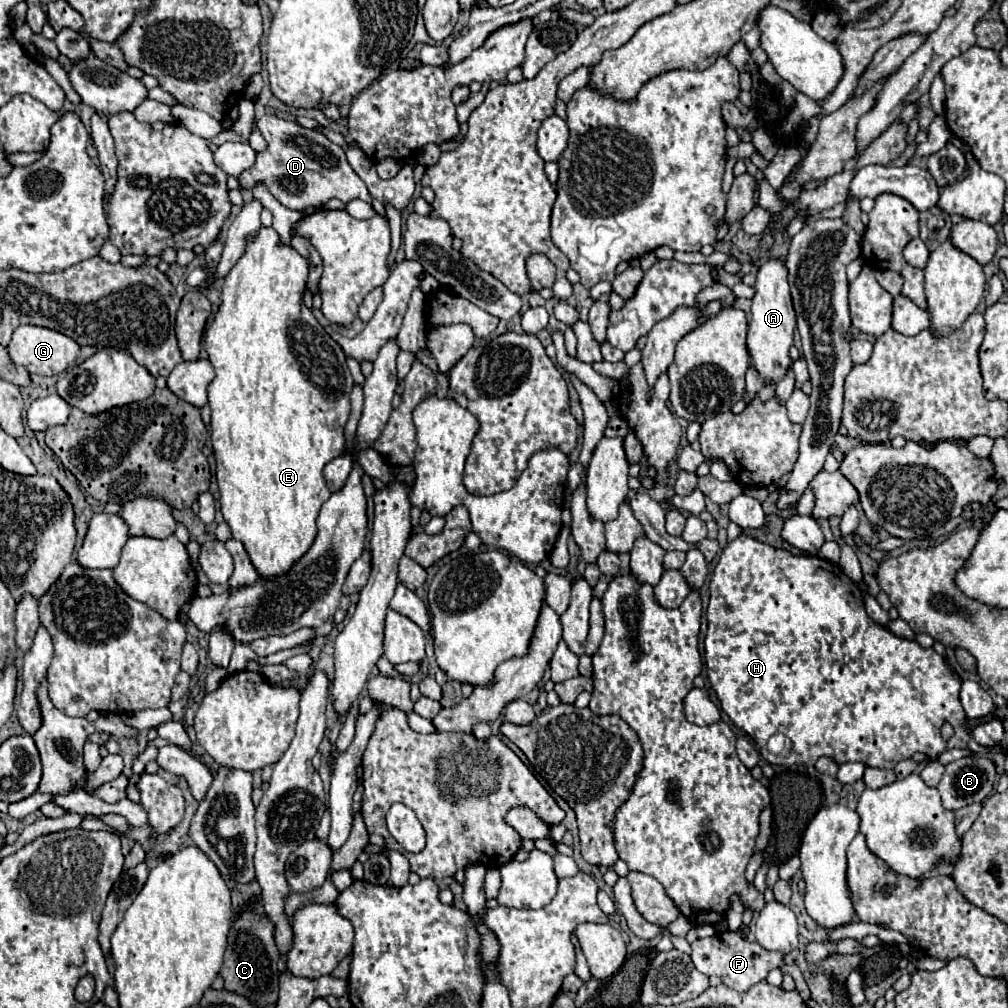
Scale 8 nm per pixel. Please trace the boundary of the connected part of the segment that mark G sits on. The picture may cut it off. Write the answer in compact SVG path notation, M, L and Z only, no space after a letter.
M20 325L12 335L8 353L16 365L24 365L30 373L56 375L56 373L66 371L68 365L76 363L76 359L80 355L80 345L74 339L70 339L58 331L38 327L38 325Z

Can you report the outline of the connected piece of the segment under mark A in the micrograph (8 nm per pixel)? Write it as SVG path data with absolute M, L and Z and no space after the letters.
M768 259L762 263L758 269L758 279L754 285L754 299L752 299L752 319L748 327L748 351L750 351L750 361L764 377L768 383L778 383L786 367L792 365L792 359L788 357L788 349L792 345L792 335L796 329L796 315L792 307L792 297L790 297L790 287L788 287L788 269L784 261L780 259Z

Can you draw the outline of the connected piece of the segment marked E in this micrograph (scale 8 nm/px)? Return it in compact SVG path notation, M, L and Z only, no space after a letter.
M260 227L256 235L246 237L244 255L226 275L220 309L204 337L204 347L216 373L208 385L208 405L212 409L210 429L216 455L220 511L230 525L232 537L244 543L252 565L266 577L286 573L292 563L310 549L316 537L316 517L330 497L322 475L326 463L348 453L368 477L376 477L384 483L392 481L384 457L372 449L354 451L352 445L346 443L344 425L350 415L354 379L340 345L328 337L312 313L300 313L306 279L308 261L294 247L284 245L272 227Z

